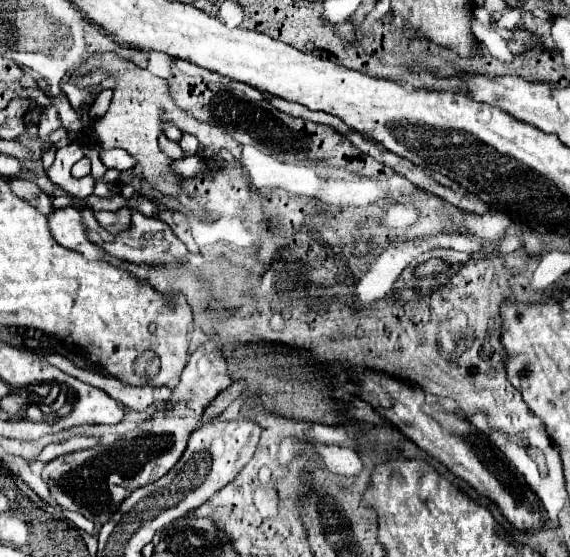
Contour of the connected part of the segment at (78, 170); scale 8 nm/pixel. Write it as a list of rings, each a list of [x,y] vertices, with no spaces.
[[[87,157],[79,159],[79,161],[73,165],[73,169],[71,169],[71,175],[73,175],[73,177],[85,177],[85,175],[89,175],[89,173],[91,173],[91,161],[89,161]]]

